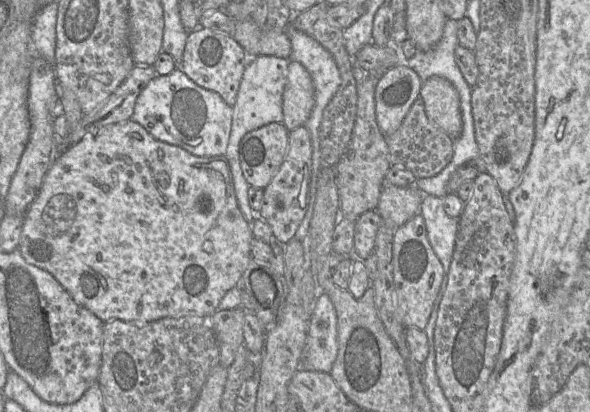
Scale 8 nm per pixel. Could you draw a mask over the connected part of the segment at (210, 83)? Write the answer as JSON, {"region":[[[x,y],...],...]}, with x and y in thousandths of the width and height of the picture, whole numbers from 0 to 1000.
{"region":[[[336,66],[319,80],[308,150],[300,165],[336,209],[368,223],[388,257],[395,260],[420,141],[425,138],[420,138],[412,114],[393,87]]]}

